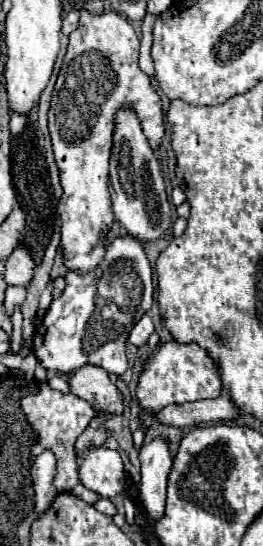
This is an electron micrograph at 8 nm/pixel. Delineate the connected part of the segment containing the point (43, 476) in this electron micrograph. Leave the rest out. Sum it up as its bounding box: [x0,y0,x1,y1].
[32,451,56,517]

